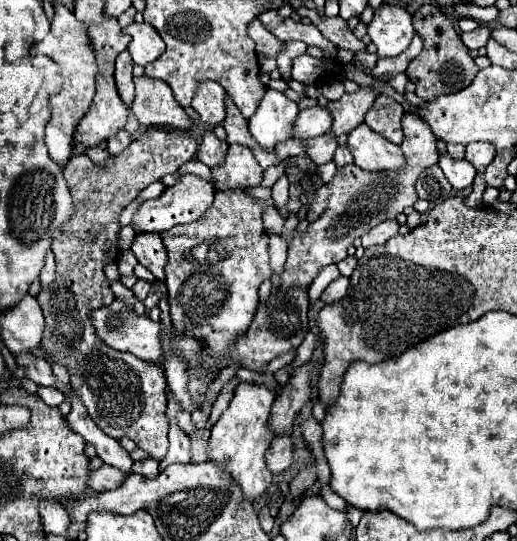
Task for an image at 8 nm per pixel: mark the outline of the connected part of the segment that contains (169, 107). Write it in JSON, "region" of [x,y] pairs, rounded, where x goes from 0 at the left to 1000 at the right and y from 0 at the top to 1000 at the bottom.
{"region":[[[259,140],[263,181],[251,203],[263,211],[271,229],[279,233],[333,233],[333,237],[364,237],[368,214],[344,192],[333,174],[333,163],[302,144]]]}

